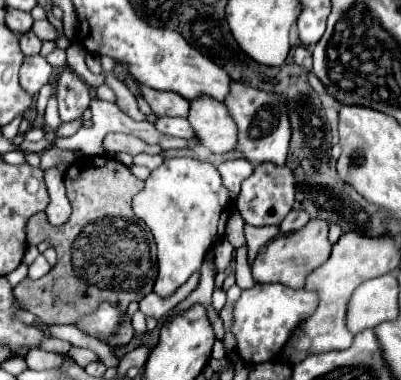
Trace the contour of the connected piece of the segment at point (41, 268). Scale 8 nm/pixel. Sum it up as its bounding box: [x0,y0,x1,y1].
[29,255,51,279]

